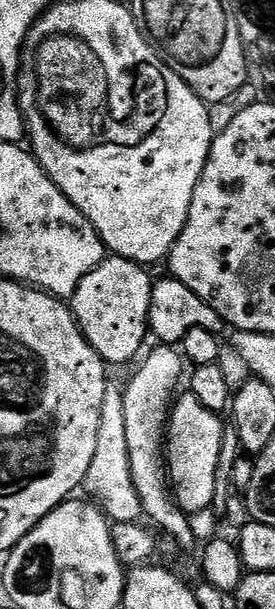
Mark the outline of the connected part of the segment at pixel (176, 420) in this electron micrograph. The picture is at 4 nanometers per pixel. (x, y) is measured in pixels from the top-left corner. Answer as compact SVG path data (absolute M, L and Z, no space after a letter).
M190 392L184 394L176 399L170 411L165 455L172 497L176 505L190 516L208 510L213 505L215 474L225 424L218 415L205 408L195 394Z

